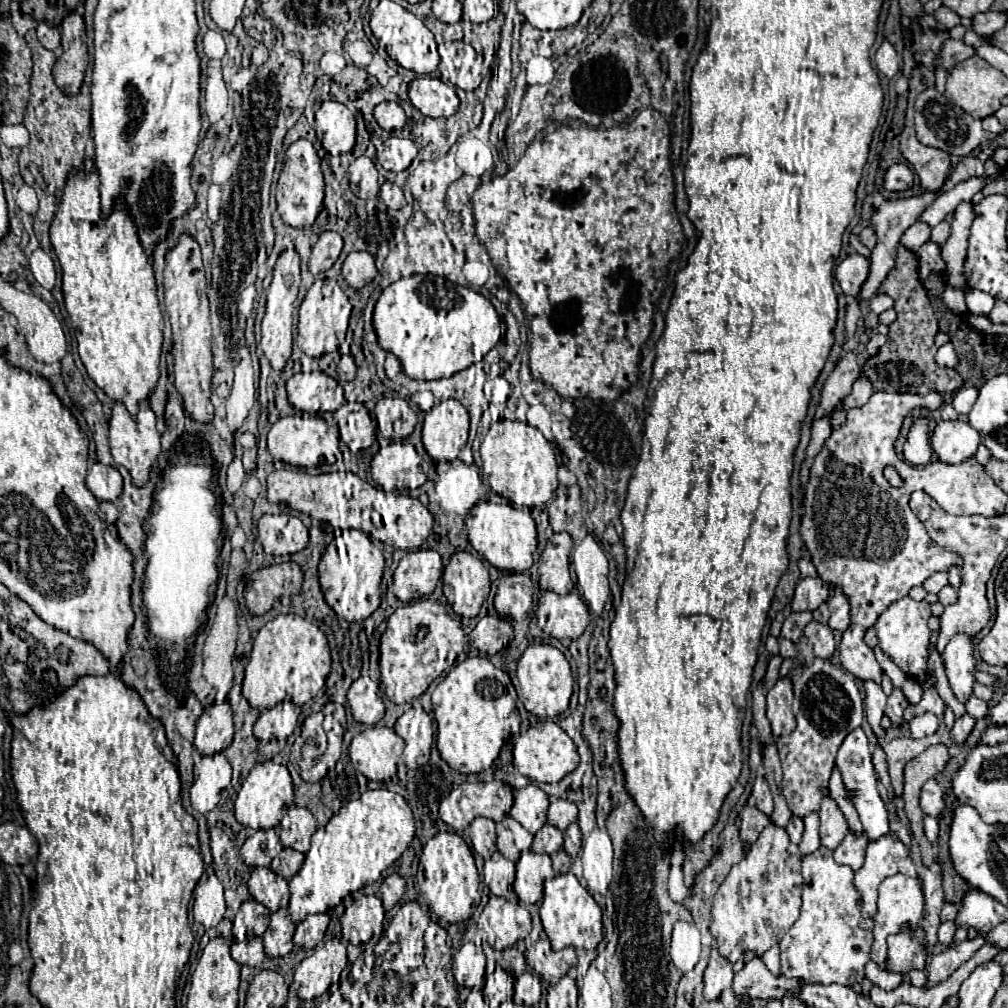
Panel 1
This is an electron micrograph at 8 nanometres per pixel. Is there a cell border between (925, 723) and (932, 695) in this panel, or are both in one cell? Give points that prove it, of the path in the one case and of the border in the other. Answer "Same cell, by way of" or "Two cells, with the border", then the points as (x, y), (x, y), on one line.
Two cells, with the border (906, 728), (912, 721), (912, 718), (926, 712), (931, 712), (942, 719)

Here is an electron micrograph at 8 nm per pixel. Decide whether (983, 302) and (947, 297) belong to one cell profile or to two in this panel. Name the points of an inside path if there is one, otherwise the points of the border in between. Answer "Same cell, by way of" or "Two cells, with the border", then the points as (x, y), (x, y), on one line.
Two cells, with the border (965, 291), (965, 301), (967, 302), (968, 307), (967, 312)

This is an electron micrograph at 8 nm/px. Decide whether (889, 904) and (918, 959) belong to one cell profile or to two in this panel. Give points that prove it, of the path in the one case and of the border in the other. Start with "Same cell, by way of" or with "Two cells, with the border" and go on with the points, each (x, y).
Two cells, with the border (885, 969), (886, 962), (888, 961), (887, 939), (891, 935), (899, 934), (906, 926), (909, 927), (909, 931), (912, 934), (919, 927)

